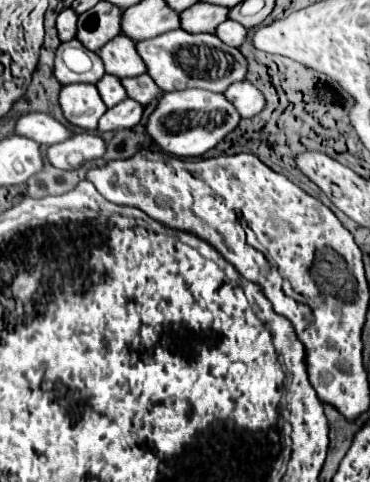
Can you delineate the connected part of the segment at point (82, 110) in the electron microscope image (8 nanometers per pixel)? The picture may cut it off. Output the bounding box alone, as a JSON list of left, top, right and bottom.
[59,85,107,131]

